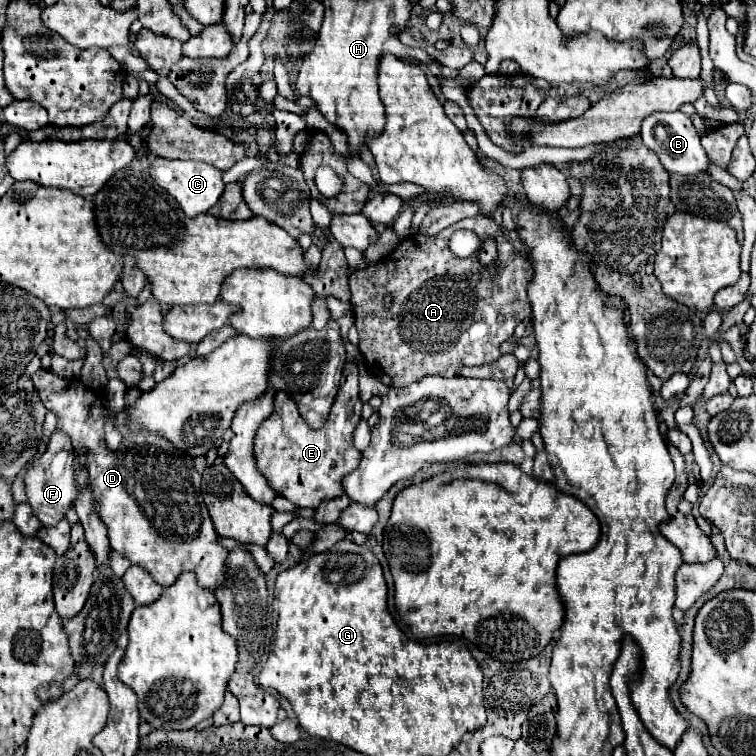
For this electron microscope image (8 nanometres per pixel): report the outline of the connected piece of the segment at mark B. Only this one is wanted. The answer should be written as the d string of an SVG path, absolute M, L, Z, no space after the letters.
M681 111L649 115L641 127L641 139L651 151L657 153L661 165L671 175L677 173L677 175L689 177L689 175L697 175L697 173L707 173L707 169L709 169L709 159L705 155L705 149L699 143L699 133L695 131L691 119L687 115L683 115Z

